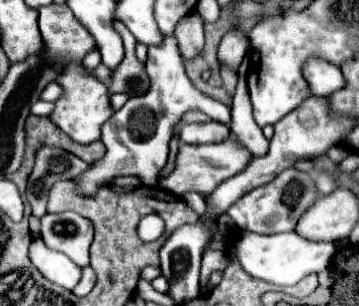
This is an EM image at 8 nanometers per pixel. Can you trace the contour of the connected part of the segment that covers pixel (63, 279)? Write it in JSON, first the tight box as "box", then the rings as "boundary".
{"box":[29,239,80,290],"boundary":[[[42,239],[32,240],[29,246],[29,257],[46,280],[50,280],[66,290],[72,290],[76,286],[76,282],[80,280],[80,268],[64,254],[50,252],[44,246]]]}

